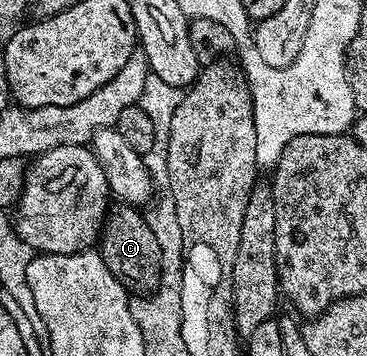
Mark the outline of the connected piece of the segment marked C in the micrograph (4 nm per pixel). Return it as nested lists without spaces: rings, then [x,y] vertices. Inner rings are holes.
[[[118,203],[109,210],[102,227],[100,252],[108,271],[131,294],[150,295],[161,286],[162,249],[156,243],[156,235],[152,235],[152,227],[135,206]]]

